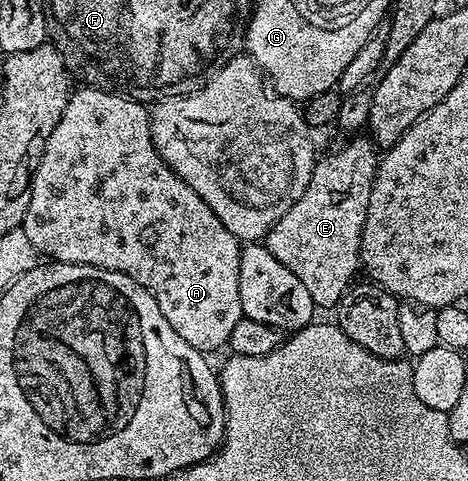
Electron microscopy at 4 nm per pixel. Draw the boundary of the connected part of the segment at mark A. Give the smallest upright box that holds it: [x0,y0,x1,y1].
[23,85,243,353]

